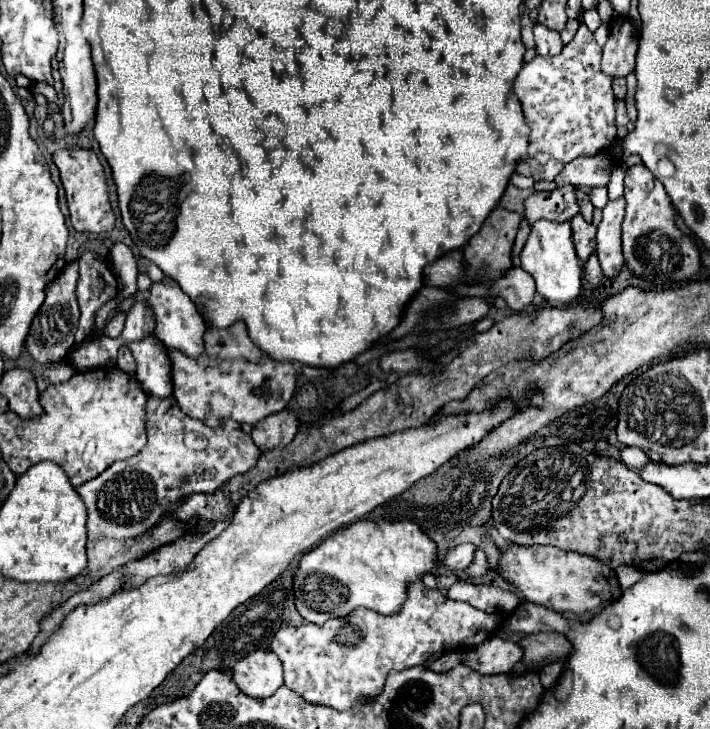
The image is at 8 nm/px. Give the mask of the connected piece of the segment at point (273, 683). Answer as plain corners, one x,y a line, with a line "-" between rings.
264,650
252,652
246,658
238,660
232,670
232,680
246,696
256,700
272,696
284,684
280,660
276,660
272,652

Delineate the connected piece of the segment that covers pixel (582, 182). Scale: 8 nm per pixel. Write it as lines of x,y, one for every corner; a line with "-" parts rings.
598,152
596,156
578,156
570,164
564,166
564,170
556,176
556,186
588,186
588,188
598,188
598,186
608,186
610,174
614,168
618,168
620,162
612,158
606,152

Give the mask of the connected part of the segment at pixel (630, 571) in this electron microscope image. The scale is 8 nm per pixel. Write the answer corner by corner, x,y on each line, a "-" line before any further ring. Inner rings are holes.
622,564
622,566
616,568
616,576
618,576
618,582
620,582
622,590
626,590
626,588
630,588
632,584
636,584
640,578
644,578
646,572
640,570
640,568
634,568
634,566
628,566
628,564

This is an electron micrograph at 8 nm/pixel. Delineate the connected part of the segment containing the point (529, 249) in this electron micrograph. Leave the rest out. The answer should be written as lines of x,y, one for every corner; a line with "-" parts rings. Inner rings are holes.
548,220
536,222
532,226
530,238
528,238
520,258
522,258
522,268
526,272
532,272
532,276
536,280
538,294
552,306
572,304
580,296
580,290
584,284
584,280
582,280
584,268
576,256
576,250
574,250
570,222
564,222
564,224
552,224

